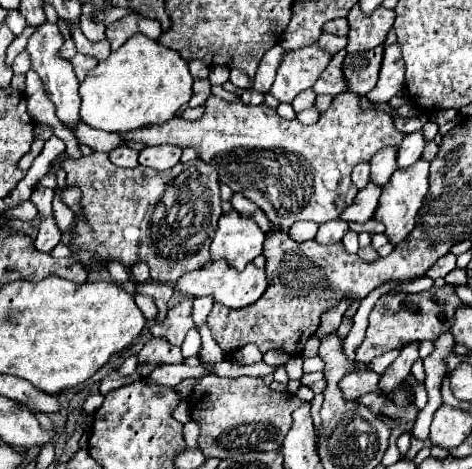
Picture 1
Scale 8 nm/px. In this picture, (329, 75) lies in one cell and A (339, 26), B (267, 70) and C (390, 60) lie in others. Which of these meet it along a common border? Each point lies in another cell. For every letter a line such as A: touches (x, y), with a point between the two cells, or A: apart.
A: apart
B: apart
C: apart

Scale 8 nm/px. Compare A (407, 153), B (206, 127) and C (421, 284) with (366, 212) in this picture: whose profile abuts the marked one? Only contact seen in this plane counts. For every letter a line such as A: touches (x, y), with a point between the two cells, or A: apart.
A: apart
B: touches (349, 204)
C: apart

